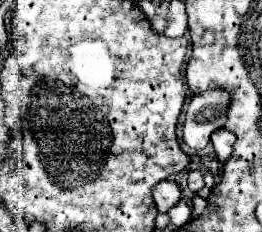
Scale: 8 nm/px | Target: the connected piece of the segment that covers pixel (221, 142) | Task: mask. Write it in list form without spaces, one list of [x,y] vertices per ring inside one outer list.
[[[220,128],[212,134],[212,144],[214,144],[214,150],[216,150],[220,162],[228,160],[228,156],[232,154],[234,142],[236,142],[236,136],[232,136],[232,132],[228,132],[226,128]]]

